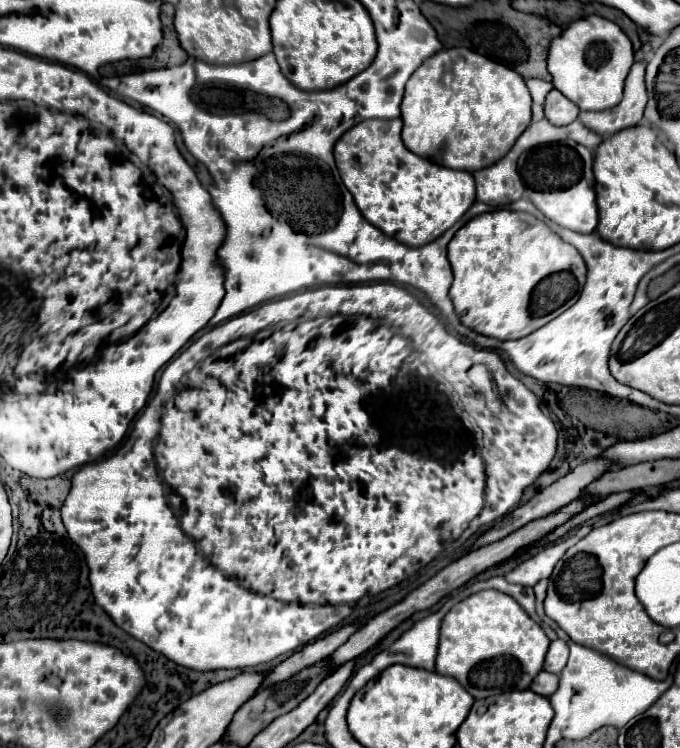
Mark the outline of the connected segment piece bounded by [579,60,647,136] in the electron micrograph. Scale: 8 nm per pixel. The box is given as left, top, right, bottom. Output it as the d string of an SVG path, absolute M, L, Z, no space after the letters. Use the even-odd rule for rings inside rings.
M641 60L631 66L625 84L625 96L615 108L601 112L580 112L579 120L583 120L587 128L599 132L601 136L611 136L623 128L637 126L643 118L643 108L647 104L645 64L647 62Z

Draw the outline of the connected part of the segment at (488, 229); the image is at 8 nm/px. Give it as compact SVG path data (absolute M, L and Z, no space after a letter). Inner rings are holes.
M495 210L495 212L487 212L487 214L481 214L477 218L473 218L471 222L467 222L451 240L451 268L453 268L453 284L451 284L451 290L449 290L449 296L453 300L453 306L455 306L455 314L459 316L461 324L465 324L467 328L483 334L483 336L491 336L491 338L497 338L497 340L517 340L517 338L523 338L531 332L535 332L537 328L545 326L547 322L551 322L553 318L557 318L561 312L565 312L571 304L575 304L579 300L579 292L583 290L585 286L585 262L581 258L581 254L577 252L577 248L573 248L571 244L563 242L555 232L549 230L549 226L541 220L537 220L535 216L531 214L525 214L525 212L511 212L511 210Z

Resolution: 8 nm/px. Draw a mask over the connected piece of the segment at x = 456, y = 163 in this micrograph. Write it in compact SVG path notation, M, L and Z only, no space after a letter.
M447 48L429 56L407 80L401 102L403 142L417 156L429 158L449 168L475 172L495 164L511 150L515 140L531 122L531 96L525 80L511 68L497 64L467 48Z

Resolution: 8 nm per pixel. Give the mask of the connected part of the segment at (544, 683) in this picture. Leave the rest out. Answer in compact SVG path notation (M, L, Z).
M539 672L531 684L531 690L541 694L541 696L551 696L555 690L559 688L559 676L557 674L551 674L551 672Z

